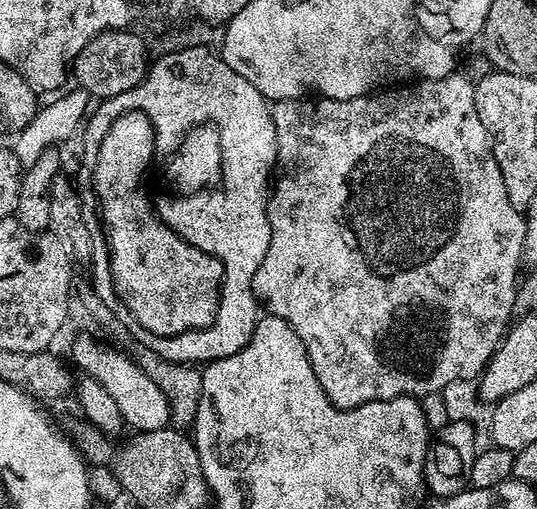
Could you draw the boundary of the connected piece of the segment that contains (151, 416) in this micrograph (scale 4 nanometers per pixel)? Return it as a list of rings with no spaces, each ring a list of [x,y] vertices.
[[[80,335],[72,343],[71,362],[80,366],[79,370],[85,375],[94,377],[106,393],[118,405],[118,413],[122,413],[125,424],[133,432],[160,431],[169,426],[168,401],[158,385],[154,385],[149,377],[146,377],[133,358],[129,358],[123,350],[111,349],[103,351],[88,335]]]

